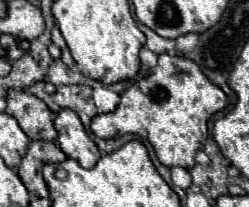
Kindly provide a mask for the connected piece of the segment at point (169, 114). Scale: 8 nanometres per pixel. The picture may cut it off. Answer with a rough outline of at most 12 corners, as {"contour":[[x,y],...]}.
{"contour":[[193,60],[157,68],[95,116],[97,138],[137,134],[163,166],[195,166],[225,92]]}

